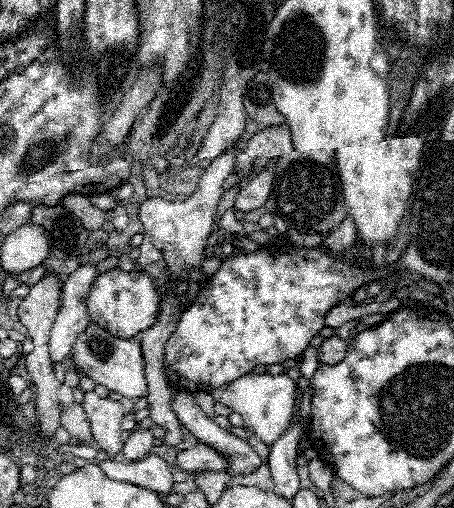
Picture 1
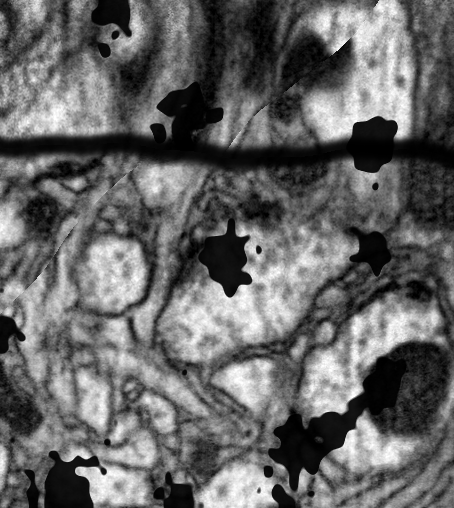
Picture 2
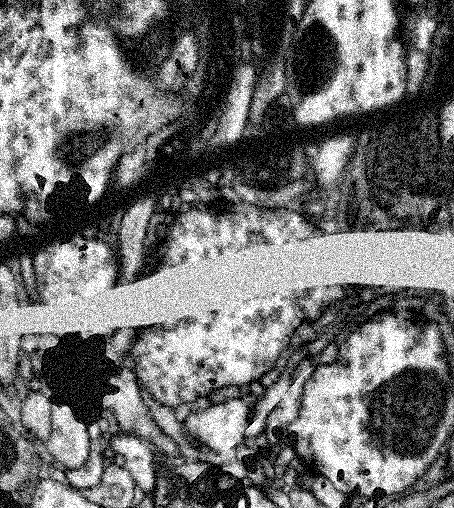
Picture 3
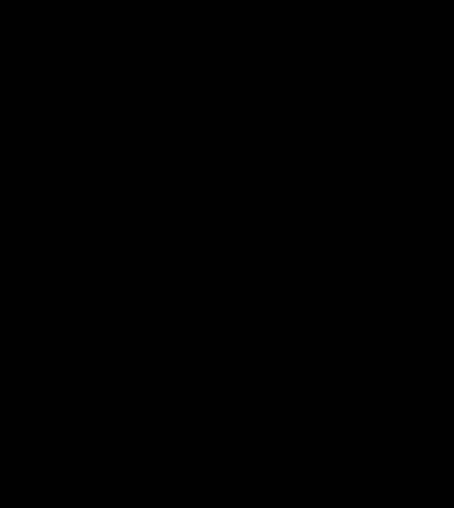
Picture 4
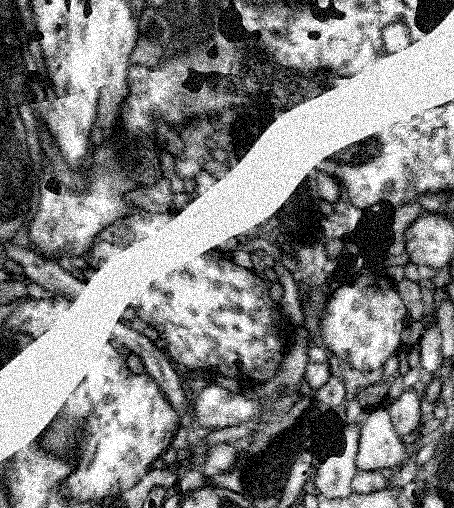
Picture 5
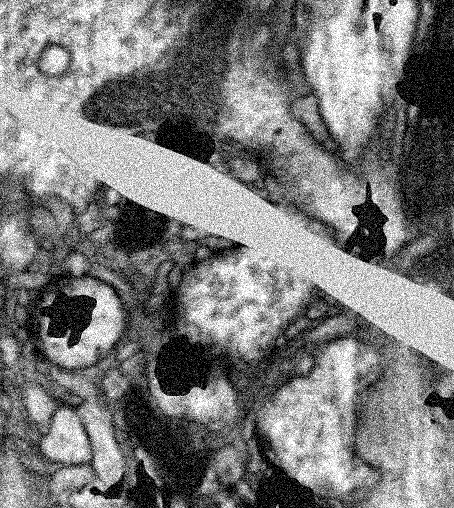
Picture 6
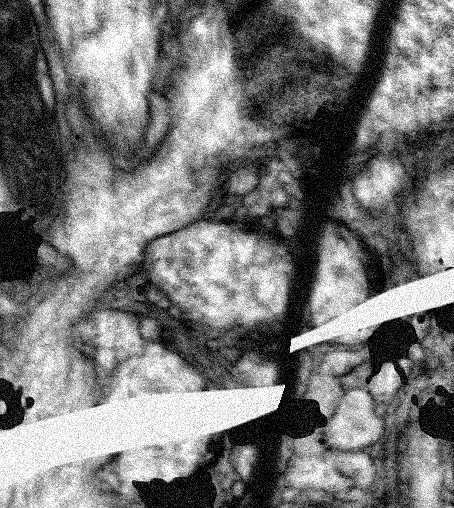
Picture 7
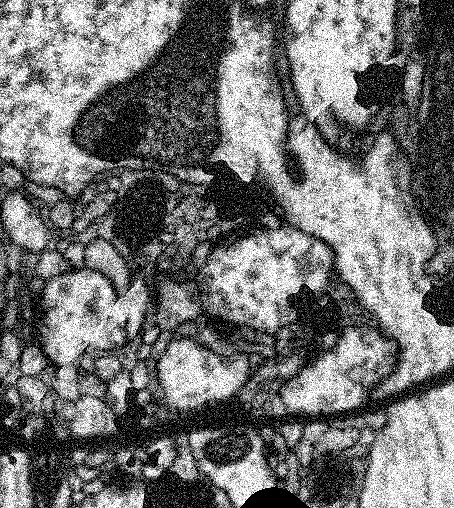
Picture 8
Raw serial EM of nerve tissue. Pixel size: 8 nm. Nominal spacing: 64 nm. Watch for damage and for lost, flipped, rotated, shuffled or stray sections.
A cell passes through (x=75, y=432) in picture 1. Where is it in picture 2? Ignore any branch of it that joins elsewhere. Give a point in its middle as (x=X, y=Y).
(x=61, y=386)

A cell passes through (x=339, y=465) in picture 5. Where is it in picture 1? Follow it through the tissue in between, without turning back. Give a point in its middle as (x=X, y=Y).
(x=151, y=471)

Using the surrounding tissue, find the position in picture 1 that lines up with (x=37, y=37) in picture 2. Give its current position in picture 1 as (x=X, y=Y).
(x=27, y=20)

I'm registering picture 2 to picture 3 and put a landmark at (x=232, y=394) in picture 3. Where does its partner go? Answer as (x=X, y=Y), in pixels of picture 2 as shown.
(x=256, y=351)

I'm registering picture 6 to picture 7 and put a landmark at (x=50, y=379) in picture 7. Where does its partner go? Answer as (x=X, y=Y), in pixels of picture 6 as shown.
(x=398, y=413)

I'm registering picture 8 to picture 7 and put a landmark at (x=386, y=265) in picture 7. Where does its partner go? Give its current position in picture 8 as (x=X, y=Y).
(x=26, y=312)

